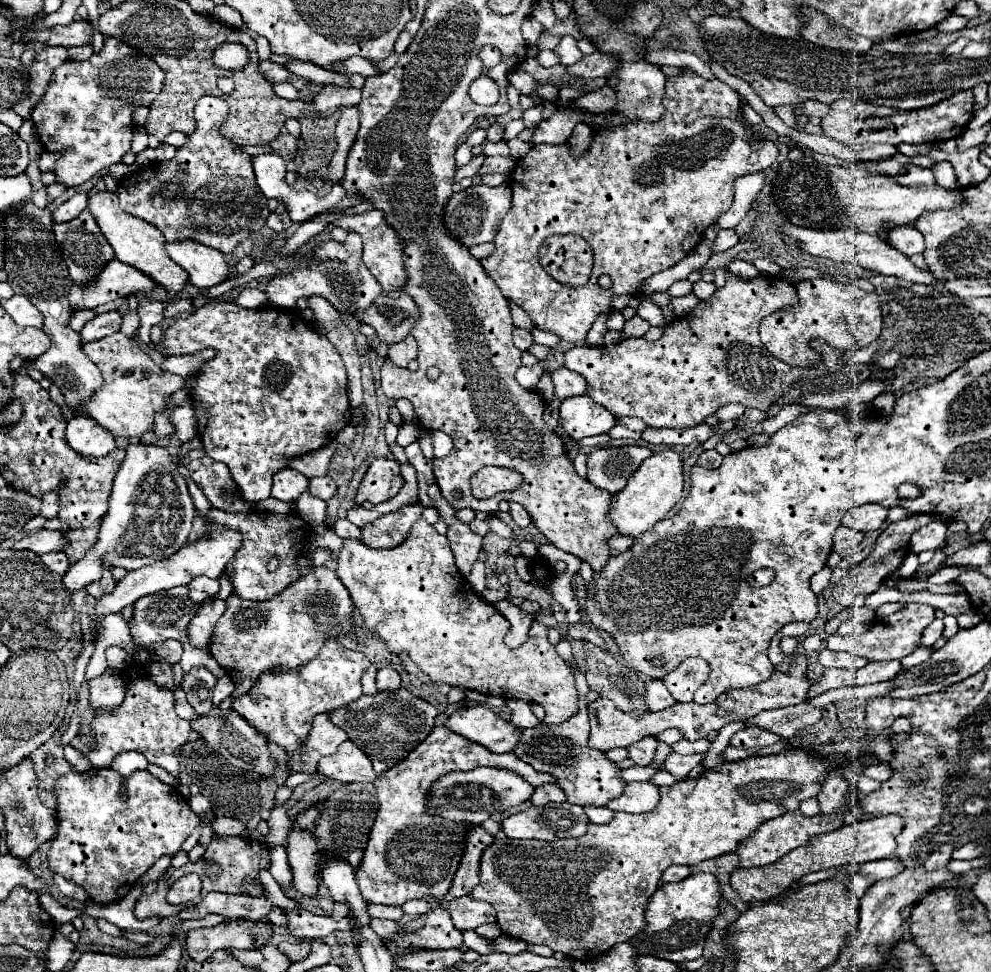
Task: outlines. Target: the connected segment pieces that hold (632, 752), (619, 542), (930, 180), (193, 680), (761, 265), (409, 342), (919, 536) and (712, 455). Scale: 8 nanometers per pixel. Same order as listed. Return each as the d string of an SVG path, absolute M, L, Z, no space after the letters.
M645 737L639 739L639 743L629 745L629 757L635 761L635 765L649 765L653 755L655 755L655 747L657 747L657 739L655 737Z
M615 535L613 539L609 539L609 549L613 553L623 553L627 551L627 547L631 547L633 537L625 537L625 535Z
M911 165L903 177L894 180L903 185L935 185L935 177L933 177L931 169L917 167L917 165Z
M193 667L183 677L183 691L187 693L187 701L193 705L193 709L199 715L207 715L209 707L213 705L213 687L215 679L211 671L205 671L205 667Z
M755 259L753 265L759 269L761 275L779 275L779 271L781 271L781 267L777 263L767 261L767 259Z
M413 335L403 339L401 343L389 345L389 349L387 349L387 359L391 363L395 363L397 367L407 367L407 363L413 361L415 357L417 357L417 343L415 343Z
M933 520L929 525L921 527L913 533L911 545L913 551L942 551L946 545L947 526L939 521Z
M711 449L711 451L703 451L701 455L699 455L699 465L701 467L709 467L709 469L715 469L715 467L719 467L721 465L721 461L723 461L723 457L715 451L715 449Z

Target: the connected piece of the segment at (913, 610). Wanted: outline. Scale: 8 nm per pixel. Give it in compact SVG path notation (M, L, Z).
M909 603L905 609L893 613L887 619L877 619L869 631L863 635L831 635L827 639L827 649L831 651L851 651L853 655L865 657L869 661L881 661L881 659L903 659L909 655L921 641L923 629L935 619L935 608L919 603Z

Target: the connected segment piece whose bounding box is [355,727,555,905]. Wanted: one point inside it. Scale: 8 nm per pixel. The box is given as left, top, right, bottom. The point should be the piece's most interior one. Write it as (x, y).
(410, 855)

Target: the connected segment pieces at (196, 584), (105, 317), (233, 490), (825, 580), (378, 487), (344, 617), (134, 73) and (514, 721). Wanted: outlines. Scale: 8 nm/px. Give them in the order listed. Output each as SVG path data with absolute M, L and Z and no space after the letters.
M197 577L189 587L189 599L193 603L203 603L209 597L215 597L219 591L219 579L209 579L209 577Z
M109 311L109 313L101 313L97 317L93 317L91 321L87 321L83 325L83 329L79 331L81 337L81 345L103 339L107 335L117 333L121 327L121 313L119 311Z
M192 450L183 456L181 462L191 471L191 477L207 495L209 503L221 511L249 513L253 505L245 503L239 495L235 481L229 475L225 463L213 461L203 450Z
M823 567L819 573L813 575L811 587L813 587L813 591L819 595L819 593L829 585L829 581L831 581L831 567Z
M375 459L371 467L367 469L357 495L355 495L355 505L363 503L383 503L399 493L403 485L401 473L399 473L399 463L393 459Z
M317 567L267 601L245 601L231 595L225 615L213 627L209 651L225 671L245 671L255 679L273 667L293 669L313 659L327 637L349 633L351 611L353 601L339 577L327 567Z
M105 39L103 49L87 61L59 65L31 113L43 147L61 153L55 163L57 181L67 187L79 185L119 163L131 149L133 107L139 103L149 105L161 91L163 79L165 73L153 59L139 55L119 39Z
M509 699L507 705L511 709L511 719L509 719L511 725L515 725L515 727L535 727L539 723L539 719L533 715L531 705L527 701Z

